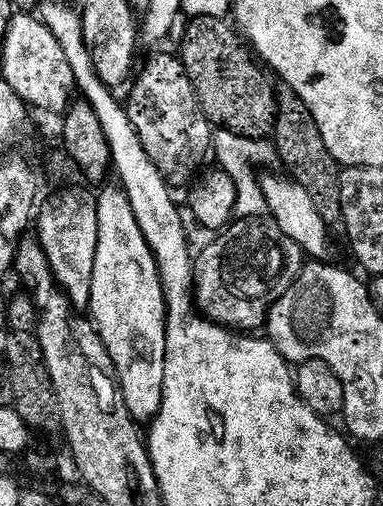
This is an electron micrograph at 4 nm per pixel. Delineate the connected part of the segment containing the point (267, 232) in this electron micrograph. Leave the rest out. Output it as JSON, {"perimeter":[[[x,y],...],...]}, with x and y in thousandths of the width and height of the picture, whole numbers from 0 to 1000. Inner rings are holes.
{"perimeter":[[[705,429],[606,437],[507,512],[504,579],[517,619],[616,656],[676,656],[697,642],[713,601],[765,569],[796,524],[789,490]]]}

